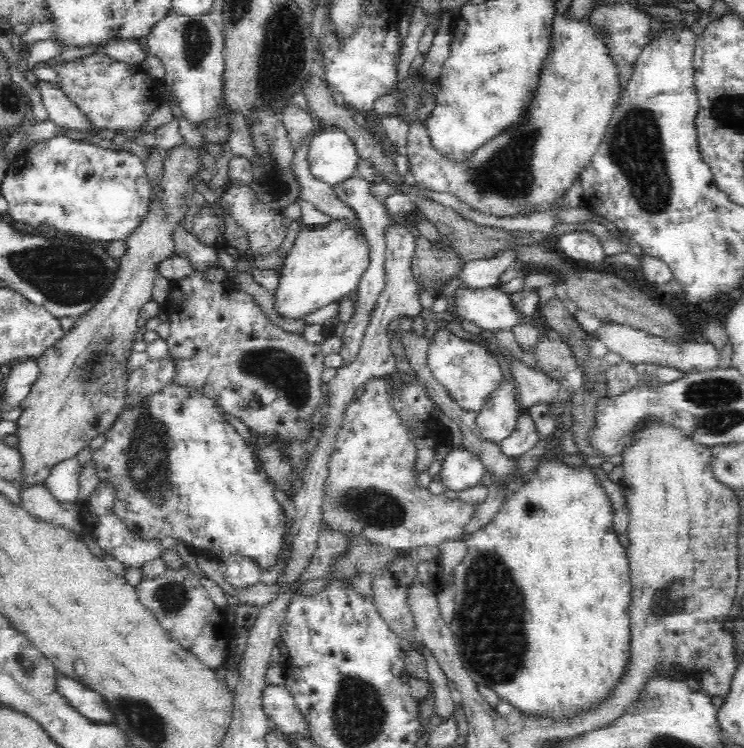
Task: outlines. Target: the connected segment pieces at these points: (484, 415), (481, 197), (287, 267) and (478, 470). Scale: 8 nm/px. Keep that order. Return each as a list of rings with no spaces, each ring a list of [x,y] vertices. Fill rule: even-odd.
[[[500,376],[494,384],[492,392],[482,402],[482,408],[474,413],[474,425],[482,438],[499,444],[515,430],[519,418],[519,403],[516,394],[519,393],[519,384]]]
[[[558,12],[554,16],[552,52],[545,64],[542,88],[538,89],[537,102],[532,106],[531,121],[519,129],[504,133],[504,136],[496,137],[494,142],[478,150],[469,168],[450,165],[446,158],[431,146],[427,128],[413,124],[409,130],[410,140],[404,151],[409,158],[409,171],[415,182],[432,192],[448,192],[475,210],[485,214],[493,212],[498,217],[510,215],[512,211],[518,210],[518,206],[526,206],[526,202],[533,203],[533,206],[538,208],[549,206],[554,198],[564,194],[564,190],[572,186],[574,176],[581,174],[586,162],[598,150],[624,86],[616,58],[610,55],[610,27],[594,23],[594,12],[580,20],[570,16],[569,12]]]
[[[315,222],[303,225],[292,248],[283,260],[278,275],[278,288],[272,293],[271,312],[282,320],[302,320],[328,304],[339,302],[354,293],[369,265],[369,245],[346,223],[330,222],[320,226]]]
[[[462,445],[445,457],[437,479],[446,489],[458,493],[477,486],[486,472],[481,458]]]

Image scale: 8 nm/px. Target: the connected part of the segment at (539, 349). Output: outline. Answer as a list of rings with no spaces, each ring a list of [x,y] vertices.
[[[547,337],[539,340],[533,356],[540,366],[554,378],[564,378],[566,372],[579,366],[579,358],[569,342],[554,342]]]

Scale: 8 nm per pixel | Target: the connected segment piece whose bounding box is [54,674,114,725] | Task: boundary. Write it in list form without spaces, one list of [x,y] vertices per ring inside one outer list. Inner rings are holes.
[[[57,674],[54,678],[54,692],[93,723],[105,725],[114,720],[110,711],[106,709],[102,696],[73,678]]]

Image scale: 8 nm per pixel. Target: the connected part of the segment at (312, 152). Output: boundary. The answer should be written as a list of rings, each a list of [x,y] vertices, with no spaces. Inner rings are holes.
[[[341,126],[324,127],[310,138],[307,163],[314,178],[332,186],[357,170],[360,158],[354,140]]]

